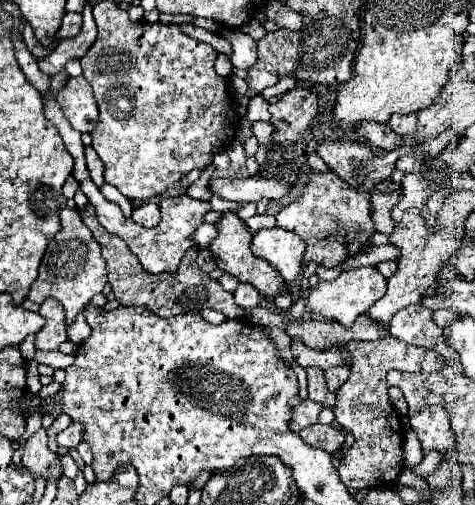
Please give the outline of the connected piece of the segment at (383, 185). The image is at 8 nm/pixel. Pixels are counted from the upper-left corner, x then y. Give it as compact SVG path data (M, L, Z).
M310 168L308 182L304 184L304 194L276 214L276 224L292 232L300 232L302 240L306 242L304 262L316 262L326 268L336 268L348 258L372 246L372 236L376 234L376 224L372 220L372 204L370 204L372 196L380 192L390 194L398 190L400 184L396 184L390 178L380 180L372 190L362 190L342 180L334 170L316 172Z

